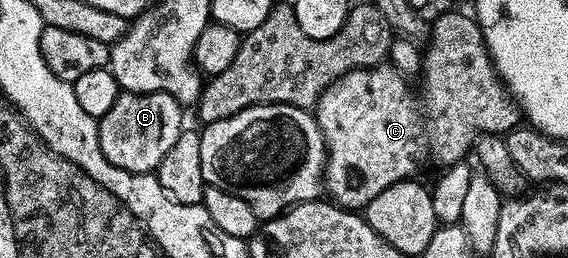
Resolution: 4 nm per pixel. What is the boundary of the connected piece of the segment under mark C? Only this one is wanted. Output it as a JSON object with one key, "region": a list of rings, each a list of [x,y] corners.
{"region":[[[385,63],[370,69],[355,69],[340,77],[321,95],[314,106],[316,122],[328,146],[328,161],[324,164],[324,189],[327,196],[342,209],[363,211],[370,199],[386,187],[407,181],[420,165],[424,153],[424,129],[416,114],[416,105],[408,94],[405,74]]]}

